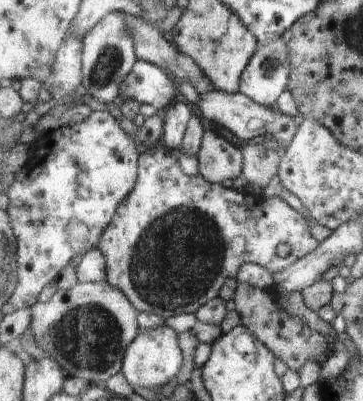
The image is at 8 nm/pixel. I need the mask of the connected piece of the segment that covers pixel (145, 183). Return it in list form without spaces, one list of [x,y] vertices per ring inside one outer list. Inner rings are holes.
[[[168,148],[142,150],[138,185],[119,207],[100,245],[109,265],[108,279],[131,298],[140,312],[156,313],[165,319],[181,313],[196,314],[206,303],[219,298],[227,279],[238,279],[243,265],[263,265],[276,274],[319,249],[321,243],[311,234],[309,221],[281,196],[264,198],[209,181],[201,173],[187,175],[181,169],[179,155]],[[282,243],[291,247],[286,257],[279,255]]]

